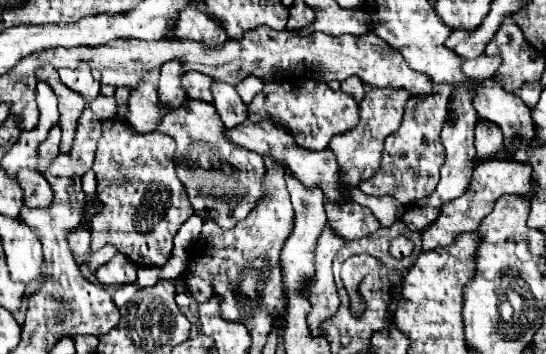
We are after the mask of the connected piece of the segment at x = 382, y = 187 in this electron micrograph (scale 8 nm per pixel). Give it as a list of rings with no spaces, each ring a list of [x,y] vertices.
[[[435,85],[435,97],[411,97],[407,101],[401,127],[391,133],[385,141],[383,159],[379,171],[359,183],[359,189],[367,195],[391,195],[403,205],[411,205],[423,197],[429,197],[439,183],[439,167],[445,161],[445,149],[441,145],[439,133],[447,115],[447,97],[451,89],[447,85]]]

